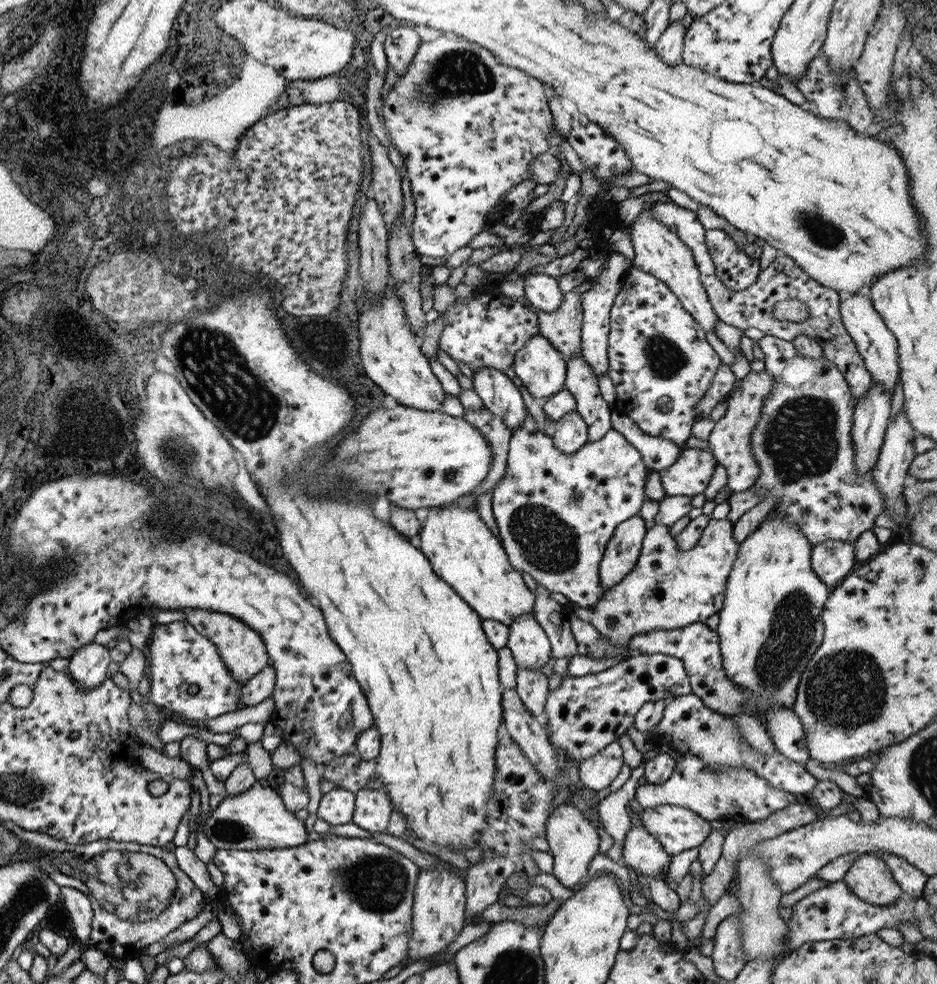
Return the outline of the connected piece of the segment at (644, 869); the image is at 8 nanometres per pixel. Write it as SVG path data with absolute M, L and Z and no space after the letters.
M631 802L630 805L631 827L625 833L622 844L622 866L632 868L639 876L649 876L661 879L667 872L670 858L660 846L655 837L652 837L646 828L639 824L639 805Z

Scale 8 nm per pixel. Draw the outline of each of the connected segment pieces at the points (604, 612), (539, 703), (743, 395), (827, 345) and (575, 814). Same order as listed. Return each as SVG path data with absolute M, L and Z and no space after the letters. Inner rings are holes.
M710 519L700 534L697 544L689 550L677 550L676 536L669 533L671 526L654 524L644 534L640 554L634 568L613 588L605 591L593 607L573 607L577 618L591 623L612 647L628 646L630 636L635 633L646 633L654 630L683 628L683 626L704 622L721 609L727 578L741 543L731 537L733 523L728 519Z
M519 669L515 678L516 688L523 706L534 716L544 712L544 704L547 696L548 679L539 669Z
M749 371L739 384L724 398L726 409L717 422L713 423L706 440L710 453L726 472L726 485L733 491L750 488L760 473L760 466L756 463L750 449L751 431L761 416L762 402L772 389L774 380L765 372Z
M653 203L651 214L664 225L675 226L675 232L678 237L691 250L698 275L702 285L705 287L707 300L712 306L716 318L735 326L742 331L745 328L757 328L767 336L777 337L781 340L793 342L794 336L805 333L809 338L814 338L822 350L822 357L830 360L837 370L843 375L843 378L849 385L854 406L859 397L866 393L871 386L872 378L865 368L863 359L857 354L855 343L847 334L845 327L842 325L840 314L838 311L838 302L841 294L832 288L824 287L822 284L816 283L806 272L803 272L788 256L778 254L775 259L759 274L753 284L747 286L740 291L734 291L727 288L714 272L714 266L711 263L709 253L706 249L706 241L704 240L703 226L695 218L694 212L679 208L675 204L657 204ZM780 300L800 300L806 304L808 317L798 323L790 323L784 320L775 321L772 315L772 308L775 303Z
M567 803L558 805L545 821L545 840L549 854L553 857L552 874L565 888L571 889L574 884L581 884L587 874L587 864L597 854L599 835L583 813Z

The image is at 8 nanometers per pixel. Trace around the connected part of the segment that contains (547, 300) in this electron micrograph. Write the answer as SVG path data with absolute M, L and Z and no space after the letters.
M541 272L529 273L524 280L524 298L539 310L553 312L563 300L563 293L557 287L557 279Z

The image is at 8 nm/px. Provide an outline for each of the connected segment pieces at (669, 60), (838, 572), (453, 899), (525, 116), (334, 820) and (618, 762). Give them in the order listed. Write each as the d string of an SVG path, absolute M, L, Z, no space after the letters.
M673 21L665 27L653 46L659 60L667 66L679 66L682 63L682 48L685 26L681 21Z
M823 542L811 550L809 566L822 584L832 588L843 581L857 565L854 542Z
M427 868L418 872L412 898L411 932L408 940L409 962L439 954L453 942L467 923L464 915L466 896L464 879L443 868Z
M440 35L434 40L420 42L412 56L411 64L407 65L407 72L397 78L393 88L385 94L382 100L381 116L385 122L385 132L389 136L388 140L395 145L401 155L404 166L406 167L407 178L410 184L411 198L413 199L413 220L411 222L412 245L416 254L429 256L429 258L447 258L459 248L465 248L471 242L475 234L482 231L484 224L493 222L496 216L509 210L505 201L505 192L509 188L517 186L528 178L528 168L531 161L540 154L548 152L549 129L551 129L551 113L548 108L548 102L543 96L545 86L537 80L525 75L519 69L513 69L511 66L499 65L497 59L486 49L478 44L455 40L455 38L446 38Z
M333 788L321 794L316 817L336 827L351 822L355 795L347 790Z
M616 740L599 749L593 756L579 760L578 776L581 784L590 790L607 789L623 766L621 748Z

